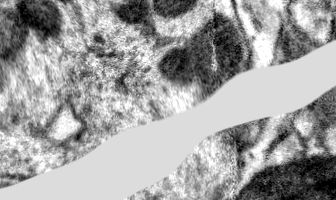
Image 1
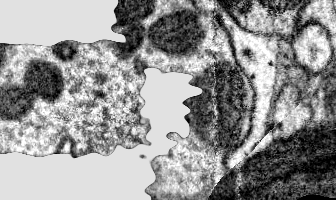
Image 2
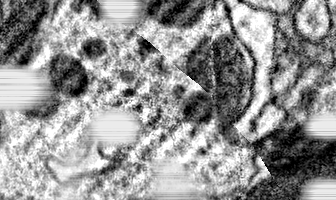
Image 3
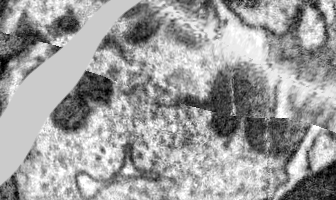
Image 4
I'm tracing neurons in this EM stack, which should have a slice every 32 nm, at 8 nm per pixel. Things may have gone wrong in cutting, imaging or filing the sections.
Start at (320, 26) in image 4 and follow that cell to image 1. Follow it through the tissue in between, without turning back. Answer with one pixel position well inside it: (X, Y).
(310, 14)

